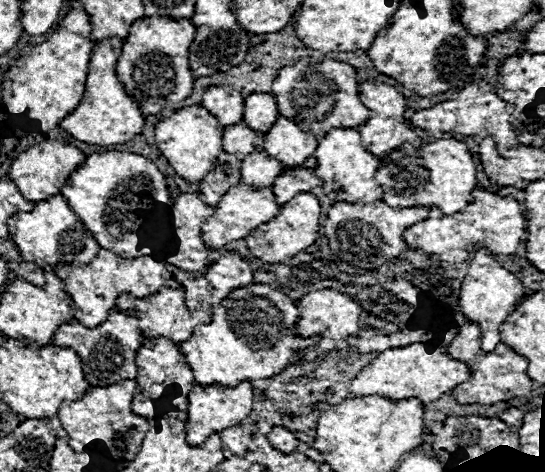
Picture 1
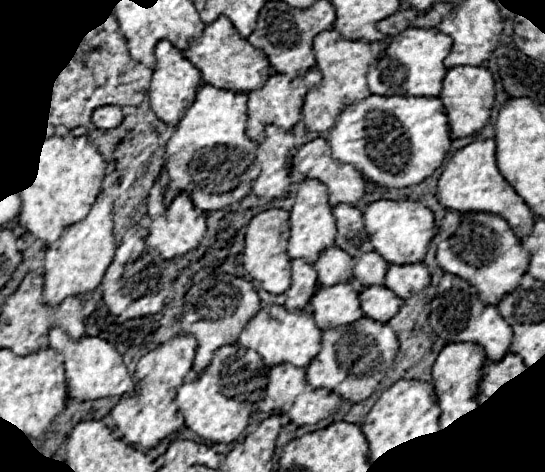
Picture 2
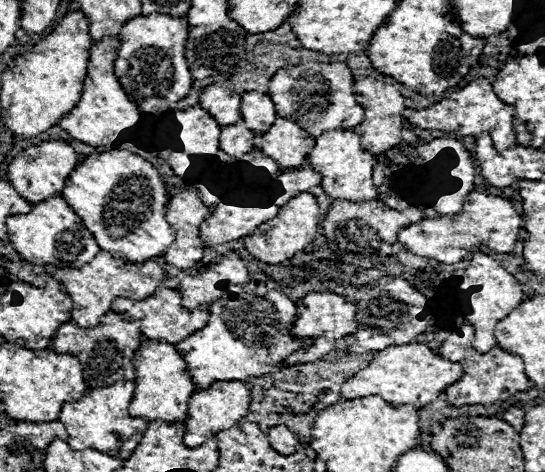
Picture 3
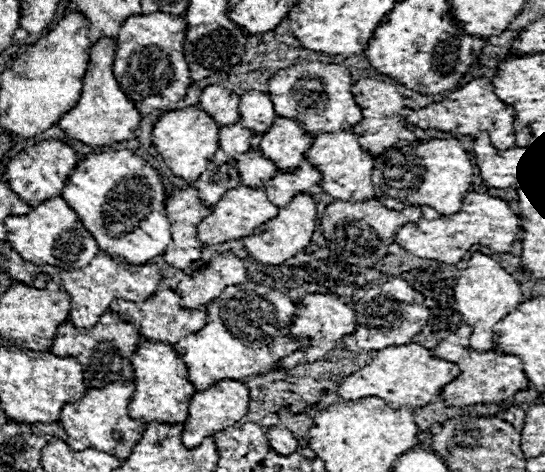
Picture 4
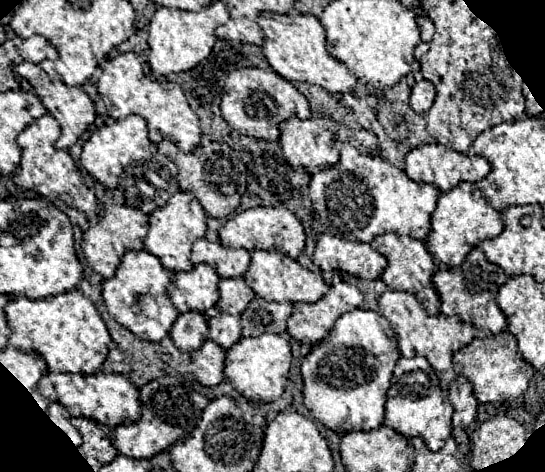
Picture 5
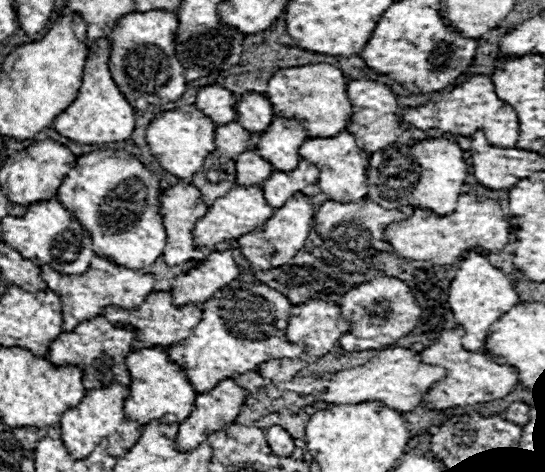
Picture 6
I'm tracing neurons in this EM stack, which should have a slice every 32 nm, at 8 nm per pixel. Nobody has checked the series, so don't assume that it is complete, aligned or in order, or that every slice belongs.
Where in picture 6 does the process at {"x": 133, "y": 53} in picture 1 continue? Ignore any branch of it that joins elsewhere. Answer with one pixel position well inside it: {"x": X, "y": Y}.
{"x": 142, "y": 45}

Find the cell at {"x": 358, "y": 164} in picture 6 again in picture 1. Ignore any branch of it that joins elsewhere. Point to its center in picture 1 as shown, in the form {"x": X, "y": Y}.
{"x": 349, "y": 173}

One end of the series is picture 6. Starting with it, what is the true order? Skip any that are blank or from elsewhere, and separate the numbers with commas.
6, 5, 4, 3, 2, 1

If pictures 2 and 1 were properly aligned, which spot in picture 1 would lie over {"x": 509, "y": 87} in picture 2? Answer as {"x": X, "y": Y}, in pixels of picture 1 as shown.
{"x": 9, "y": 144}

